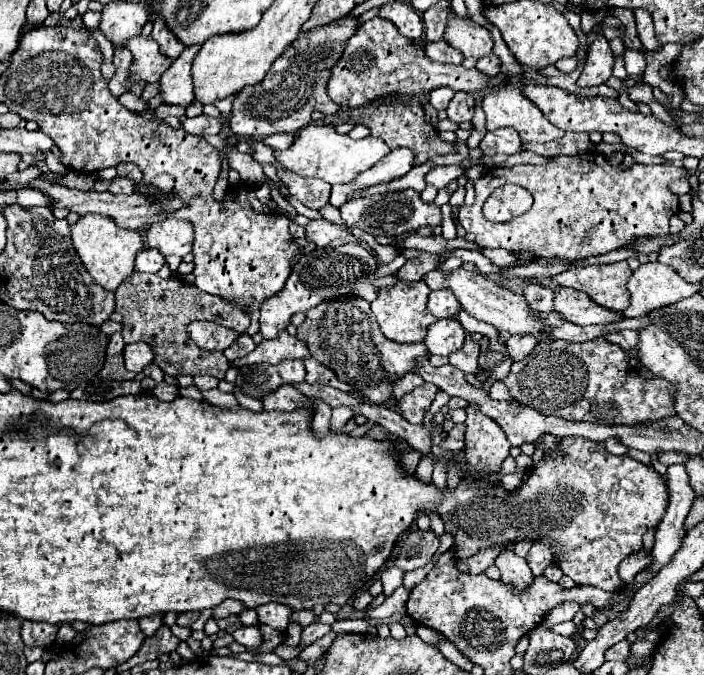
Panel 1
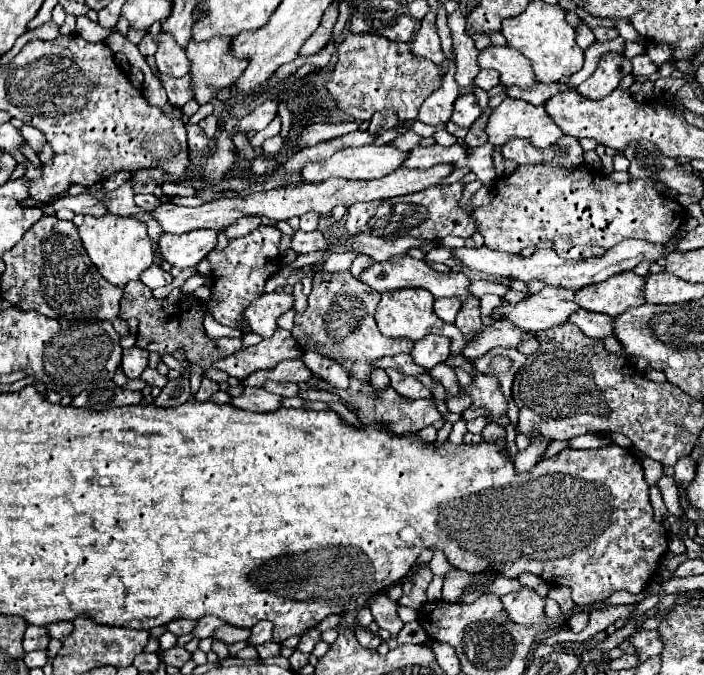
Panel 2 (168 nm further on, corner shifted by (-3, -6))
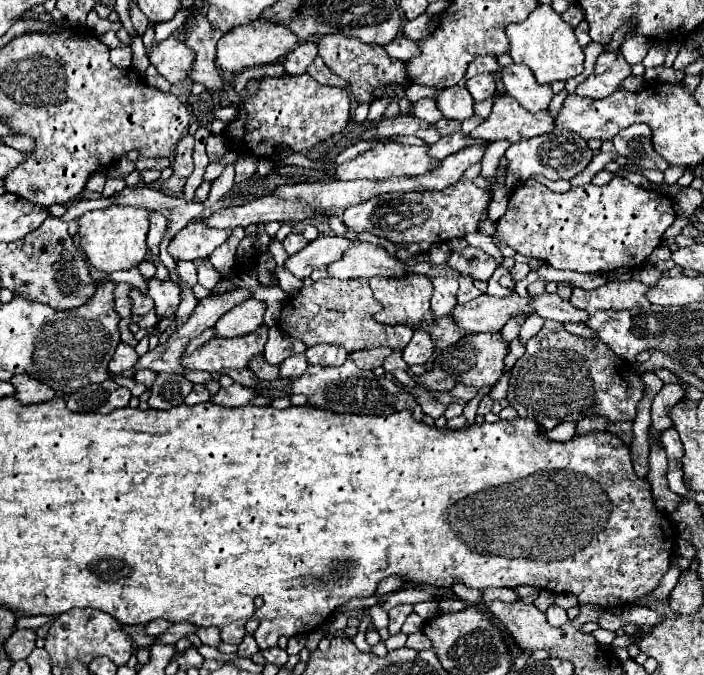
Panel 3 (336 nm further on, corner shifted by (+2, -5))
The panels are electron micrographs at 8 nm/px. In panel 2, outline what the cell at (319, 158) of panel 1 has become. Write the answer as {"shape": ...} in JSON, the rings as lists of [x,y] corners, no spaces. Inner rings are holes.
{"shape":[[[359,146],[359,148],[341,148],[331,158],[325,158],[321,162],[307,162],[301,168],[303,182],[323,182],[327,178],[345,178],[345,180],[373,180],[383,178],[389,172],[397,170],[403,160],[407,158],[407,152],[401,152],[393,146]]]}

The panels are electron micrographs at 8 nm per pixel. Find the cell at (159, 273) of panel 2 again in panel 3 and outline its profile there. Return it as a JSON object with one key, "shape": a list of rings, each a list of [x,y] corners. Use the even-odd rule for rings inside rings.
{"shape":[[[150,279],[148,297],[154,301],[154,311],[156,311],[158,319],[172,317],[180,303],[180,285],[170,279],[166,279],[166,281]]]}

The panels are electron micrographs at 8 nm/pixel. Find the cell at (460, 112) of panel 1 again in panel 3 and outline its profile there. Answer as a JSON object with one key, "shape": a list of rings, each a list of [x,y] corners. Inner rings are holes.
{"shape":[[[454,85],[438,91],[436,105],[446,119],[470,119],[474,115],[474,99],[464,85]]]}

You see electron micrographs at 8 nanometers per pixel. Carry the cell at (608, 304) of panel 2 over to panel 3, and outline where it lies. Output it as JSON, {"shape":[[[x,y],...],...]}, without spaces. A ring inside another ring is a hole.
{"shape":[[[610,281],[594,291],[574,289],[570,303],[578,309],[584,309],[588,313],[594,313],[598,309],[612,309],[612,311],[624,311],[624,309],[642,309],[648,307],[646,299],[648,287],[640,281]]]}

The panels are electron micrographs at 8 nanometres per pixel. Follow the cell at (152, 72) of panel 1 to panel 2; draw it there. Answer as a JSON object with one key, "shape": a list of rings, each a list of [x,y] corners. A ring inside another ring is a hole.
{"shape":[[[161,32],[155,60],[157,60],[157,70],[161,74],[181,78],[189,72],[189,60],[185,56],[185,50],[181,46],[177,46],[177,42],[169,34]]]}

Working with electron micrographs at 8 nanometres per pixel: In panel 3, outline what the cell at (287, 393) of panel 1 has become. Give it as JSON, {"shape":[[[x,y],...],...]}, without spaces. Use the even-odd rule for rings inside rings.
{"shape":[[[232,383],[228,389],[220,389],[216,395],[210,397],[212,403],[218,403],[222,407],[240,407],[240,405],[248,405],[250,399],[254,399],[256,393],[244,385]]]}

